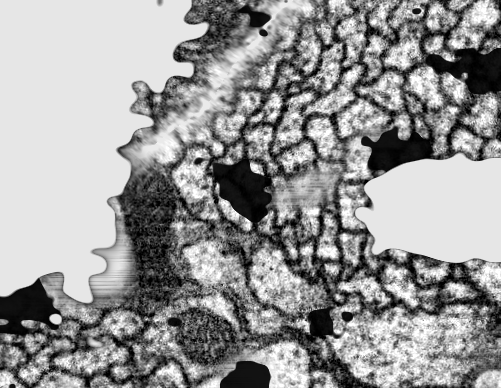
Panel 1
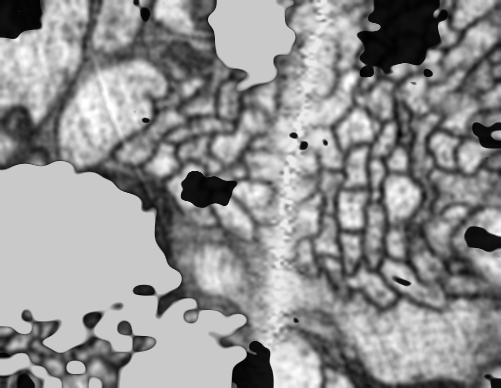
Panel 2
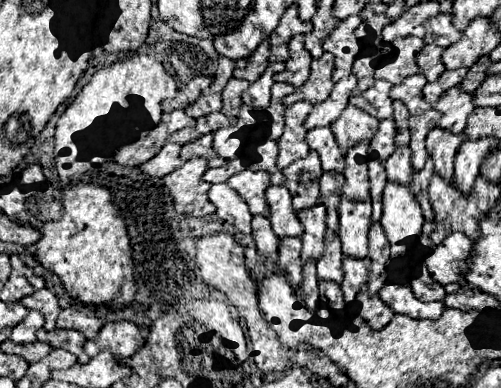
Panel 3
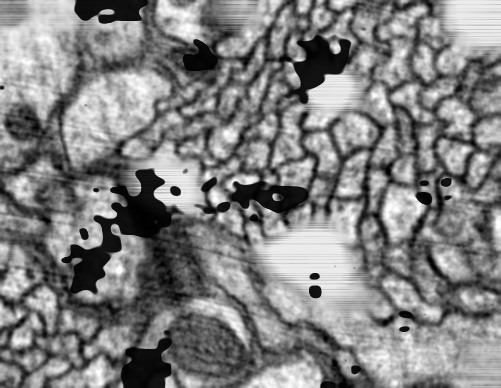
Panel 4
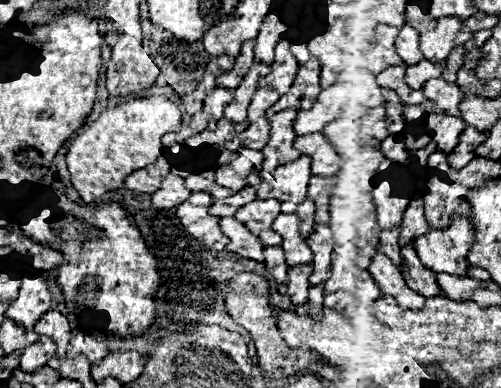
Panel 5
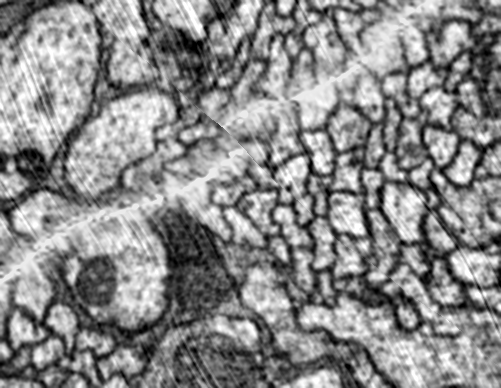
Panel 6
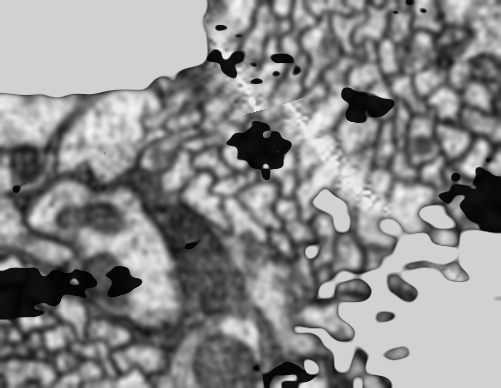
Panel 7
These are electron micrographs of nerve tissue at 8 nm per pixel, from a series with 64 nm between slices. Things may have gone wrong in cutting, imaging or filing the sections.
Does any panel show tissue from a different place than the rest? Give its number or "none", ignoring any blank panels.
none

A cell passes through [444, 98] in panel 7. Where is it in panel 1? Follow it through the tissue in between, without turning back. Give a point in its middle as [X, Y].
[486, 118]

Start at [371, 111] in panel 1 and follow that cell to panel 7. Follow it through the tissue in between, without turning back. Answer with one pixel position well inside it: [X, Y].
[357, 131]

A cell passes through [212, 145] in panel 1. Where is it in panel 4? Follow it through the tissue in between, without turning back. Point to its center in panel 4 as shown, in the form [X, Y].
[197, 147]

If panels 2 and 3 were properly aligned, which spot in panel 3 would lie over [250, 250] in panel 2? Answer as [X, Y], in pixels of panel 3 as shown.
[247, 241]

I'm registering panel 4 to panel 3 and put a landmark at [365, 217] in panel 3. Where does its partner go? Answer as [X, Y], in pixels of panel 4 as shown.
[358, 210]

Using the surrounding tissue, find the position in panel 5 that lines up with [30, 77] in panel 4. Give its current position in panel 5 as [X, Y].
[42, 110]

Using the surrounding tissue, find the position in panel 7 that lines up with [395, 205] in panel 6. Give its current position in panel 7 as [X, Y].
[401, 205]

